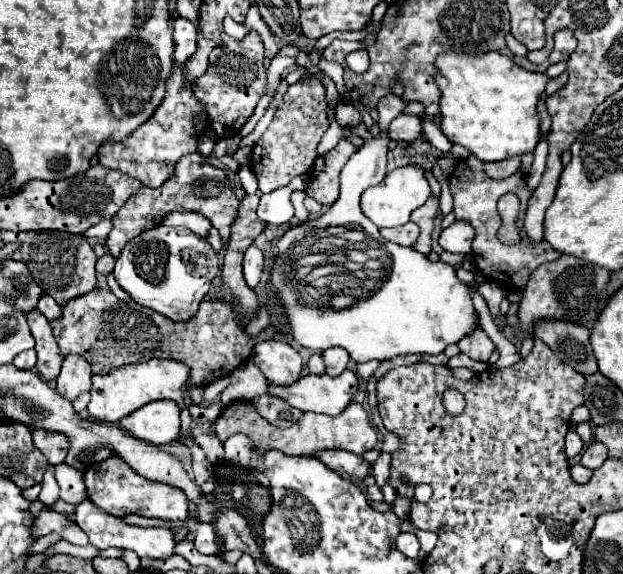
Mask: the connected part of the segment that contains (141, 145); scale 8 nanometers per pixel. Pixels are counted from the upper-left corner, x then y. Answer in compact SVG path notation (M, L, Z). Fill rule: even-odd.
M177 18L175 26L173 26L173 40L175 40L173 76L169 76L169 84L165 86L167 88L165 100L161 100L161 104L157 106L157 112L153 112L153 116L145 124L141 124L141 128L131 132L129 138L119 140L119 142L105 140L105 144L101 144L101 148L99 148L99 162L105 168L121 170L121 172L137 178L141 184L145 184L149 188L157 188L165 180L169 180L169 176L173 176L173 172L175 172L175 164L179 162L179 158L195 152L197 138L199 138L199 132L195 128L195 118L207 120L207 110L193 96L191 82L185 78L185 70L183 70L185 62L197 52L195 26L185 18Z

